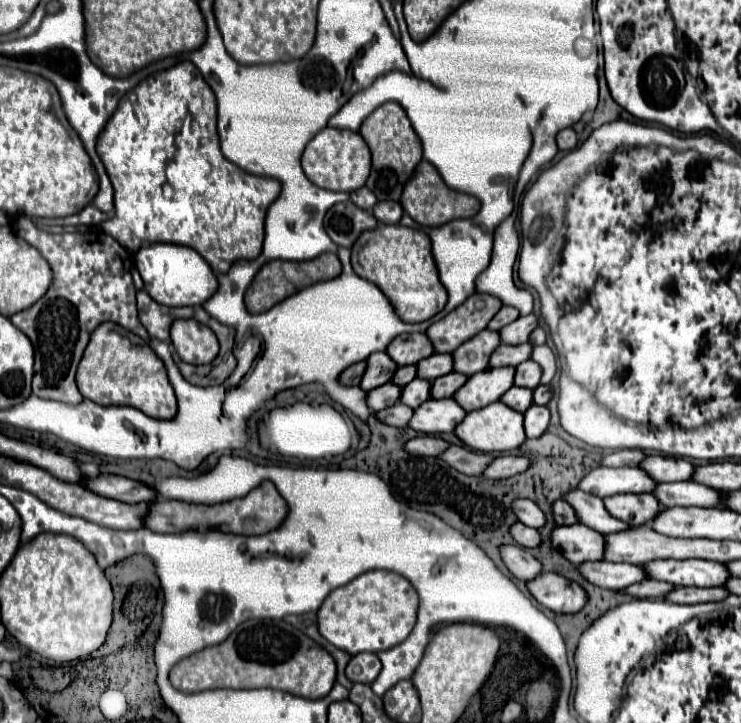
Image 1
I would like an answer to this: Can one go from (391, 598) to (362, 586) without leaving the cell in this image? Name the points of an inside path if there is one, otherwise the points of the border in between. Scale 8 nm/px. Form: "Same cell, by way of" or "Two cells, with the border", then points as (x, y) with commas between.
Same cell, by way of (371, 577)

